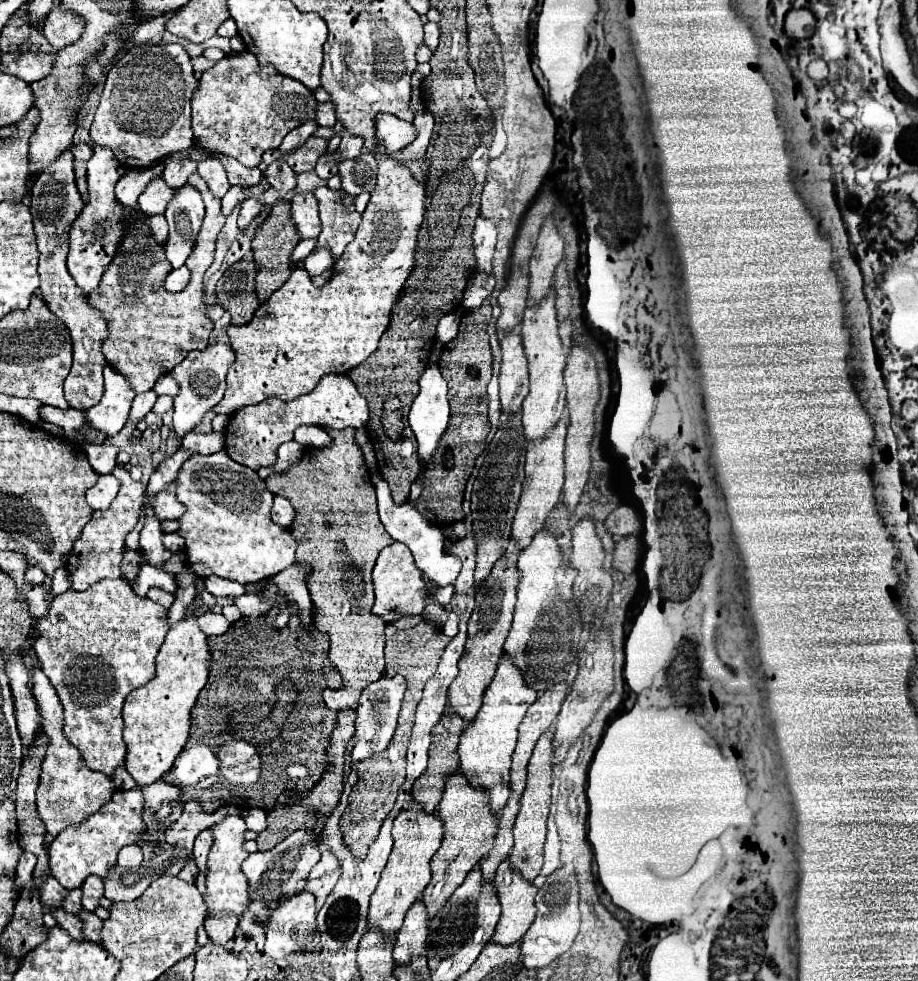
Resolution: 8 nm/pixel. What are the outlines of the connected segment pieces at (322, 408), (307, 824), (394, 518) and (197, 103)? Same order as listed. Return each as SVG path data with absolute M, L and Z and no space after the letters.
M325 374L311 394L295 398L290 402L281 402L277 398L263 400L259 404L243 406L231 414L225 428L227 446L225 452L239 464L259 470L273 466L277 462L279 444L293 440L293 432L301 424L321 426L321 428L363 428L367 422L369 410L367 400L357 392L355 384L345 374Z
M349 710L349 712L339 712L337 714L337 724L335 724L335 730L333 730L329 746L327 746L327 768L325 768L321 780L307 794L297 794L297 792L285 790L277 798L275 808L271 812L267 812L267 828L263 832L259 832L257 838L255 838L255 844L257 844L259 850L269 850L269 848L277 846L279 842L283 842L295 830L315 830L315 826L317 826L315 814L319 814L319 818L323 818L339 804L341 790L343 790L345 746L347 746L347 740L355 734L355 726L353 724L355 724L355 712Z
M373 474L371 478L373 486L375 486L375 492L377 492L377 502L379 502L379 516L381 516L381 522L385 526L385 530L389 532L389 536L397 542L403 542L413 558L415 558L415 564L417 568L429 578L429 580L435 580L439 586L447 586L447 584L453 584L459 570L461 570L461 562L459 558L451 556L447 550L445 550L445 540L441 536L441 530L437 526L433 526L425 516L421 516L415 508L415 500L419 498L421 494L421 480L415 480L413 486L411 486L411 494L409 494L409 500L403 502L403 504L395 504L391 500L391 490L387 486L387 482L379 476L379 474Z
M249 52L229 54L203 72L191 98L195 144L237 158L243 166L255 168L265 150L275 150L297 126L315 122L317 100L299 80L277 74L271 66L261 68Z

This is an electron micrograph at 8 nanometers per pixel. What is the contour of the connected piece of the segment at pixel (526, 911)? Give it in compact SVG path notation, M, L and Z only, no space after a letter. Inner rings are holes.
M507 860L499 864L493 884L501 904L501 916L491 936L491 942L501 946L513 946L521 940L521 936L535 918L537 888L521 878L521 874L513 872Z

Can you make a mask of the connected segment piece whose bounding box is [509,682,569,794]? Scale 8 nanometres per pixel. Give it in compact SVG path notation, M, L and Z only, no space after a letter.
M557 684L551 690L543 692L527 710L523 724L519 726L519 740L517 748L513 752L513 764L511 764L511 780L509 786L515 794L521 794L525 788L525 776L527 776L527 762L533 752L535 742L539 736L549 730L549 726L555 722L559 708L567 696L569 688L567 684Z

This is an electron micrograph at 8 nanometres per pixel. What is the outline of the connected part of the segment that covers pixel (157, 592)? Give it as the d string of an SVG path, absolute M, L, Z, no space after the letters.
M149 588L147 598L153 600L153 602L157 602L157 604L161 604L163 608L169 608L169 606L173 604L173 600L175 600L169 592L165 592L165 590L161 590L161 588Z

